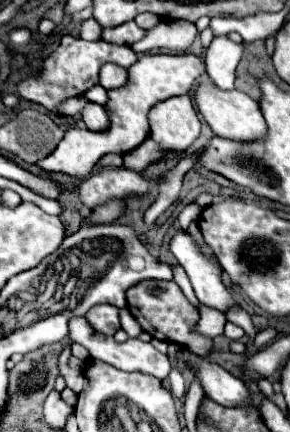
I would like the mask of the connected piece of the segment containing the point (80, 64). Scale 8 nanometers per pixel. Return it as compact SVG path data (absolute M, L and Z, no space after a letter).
M62 37L58 49L44 61L44 75L42 77L28 77L22 83L18 83L18 93L34 103L44 105L50 113L58 113L58 105L72 97L82 97L88 93L94 85L98 85L98 69L104 63L114 63L124 69L130 69L138 61L136 53L128 45L114 45L106 41L84 41L76 37Z

